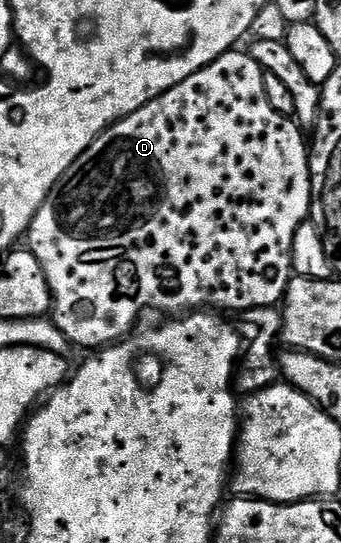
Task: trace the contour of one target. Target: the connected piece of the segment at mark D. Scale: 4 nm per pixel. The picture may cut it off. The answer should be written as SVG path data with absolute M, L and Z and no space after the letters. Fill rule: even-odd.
M241 48L229 50L223 56L219 56L211 64L207 64L207 68L203 68L199 72L195 72L191 76L187 76L187 80L183 80L183 84L175 84L175 88L171 88L167 92L163 92L155 100L151 100L147 104L143 104L143 108L139 108L135 112L131 112L131 116L127 116L123 120L119 120L114 126L110 126L108 130L102 132L91 144L91 148L87 148L87 152L83 152L83 156L79 156L79 160L75 160L75 164L71 164L71 168L66 172L64 178L60 178L55 184L55 188L47 196L47 200L39 208L39 212L35 216L35 220L29 226L27 235L27 249L35 256L35 260L39 260L39 264L45 273L45 279L49 285L49 290L53 294L53 308L51 311L51 321L59 328L59 332L63 332L63 336L67 336L70 347L77 346L93 346L89 348L104 348L112 346L113 343L128 338L138 325L140 316L144 310L162 310L162 315L177 316L182 312L197 312L202 308L212 308L217 312L229 312L225 310L238 310L244 312L254 310L255 308L263 308L264 306L276 307L278 303L284 299L285 289L289 286L290 278L294 277L293 272L293 245L295 244L295 232L299 232L299 224L303 224L310 217L313 209L313 189L311 188L311 172L309 171L309 146L307 138L303 133L302 127L288 114L280 114L275 112L275 108L271 108L271 100L267 100L267 88L265 87L266 73L261 69L249 52Z

